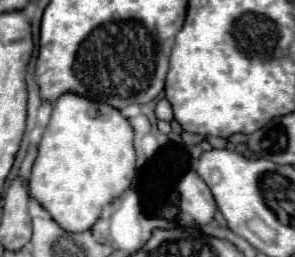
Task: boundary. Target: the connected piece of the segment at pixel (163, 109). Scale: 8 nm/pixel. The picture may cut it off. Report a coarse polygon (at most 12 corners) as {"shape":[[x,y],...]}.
{"shape":[[167,100],[157,102],[155,114],[159,120],[171,122],[173,110]]}

